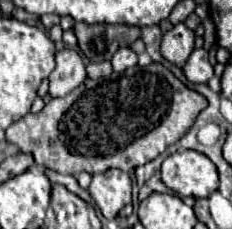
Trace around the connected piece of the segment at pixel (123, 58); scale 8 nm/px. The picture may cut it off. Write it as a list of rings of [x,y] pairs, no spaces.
[[[120,48],[114,56],[112,56],[112,68],[114,72],[124,72],[130,66],[136,66],[136,54],[130,48]]]

